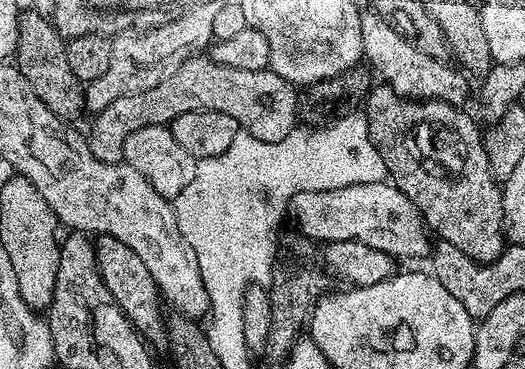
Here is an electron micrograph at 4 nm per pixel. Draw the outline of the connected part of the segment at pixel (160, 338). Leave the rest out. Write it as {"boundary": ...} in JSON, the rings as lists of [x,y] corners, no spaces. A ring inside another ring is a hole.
{"boundary":[[[111,234],[98,236],[93,241],[93,250],[97,252],[97,270],[107,291],[111,291],[114,305],[124,311],[126,319],[150,346],[164,346],[167,341],[167,313],[165,309],[161,310],[161,291],[147,271],[146,264],[135,255],[135,251],[131,251],[130,247],[113,238]]]}

